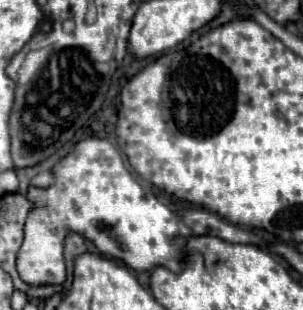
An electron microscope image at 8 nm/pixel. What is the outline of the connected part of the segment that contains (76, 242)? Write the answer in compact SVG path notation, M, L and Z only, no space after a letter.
M68 233L68 237L64 239L64 259L68 269L68 279L72 279L72 259L84 251L88 251L84 239L78 233Z

